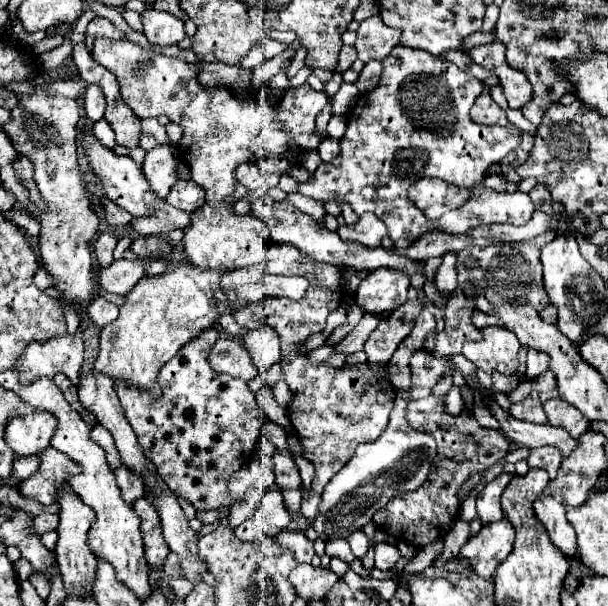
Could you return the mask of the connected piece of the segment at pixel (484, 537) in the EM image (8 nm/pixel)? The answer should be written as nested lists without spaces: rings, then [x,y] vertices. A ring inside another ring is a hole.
[[[507,519],[487,523],[461,547],[457,559],[469,559],[479,577],[491,579],[497,565],[511,553],[513,539],[515,531]]]

